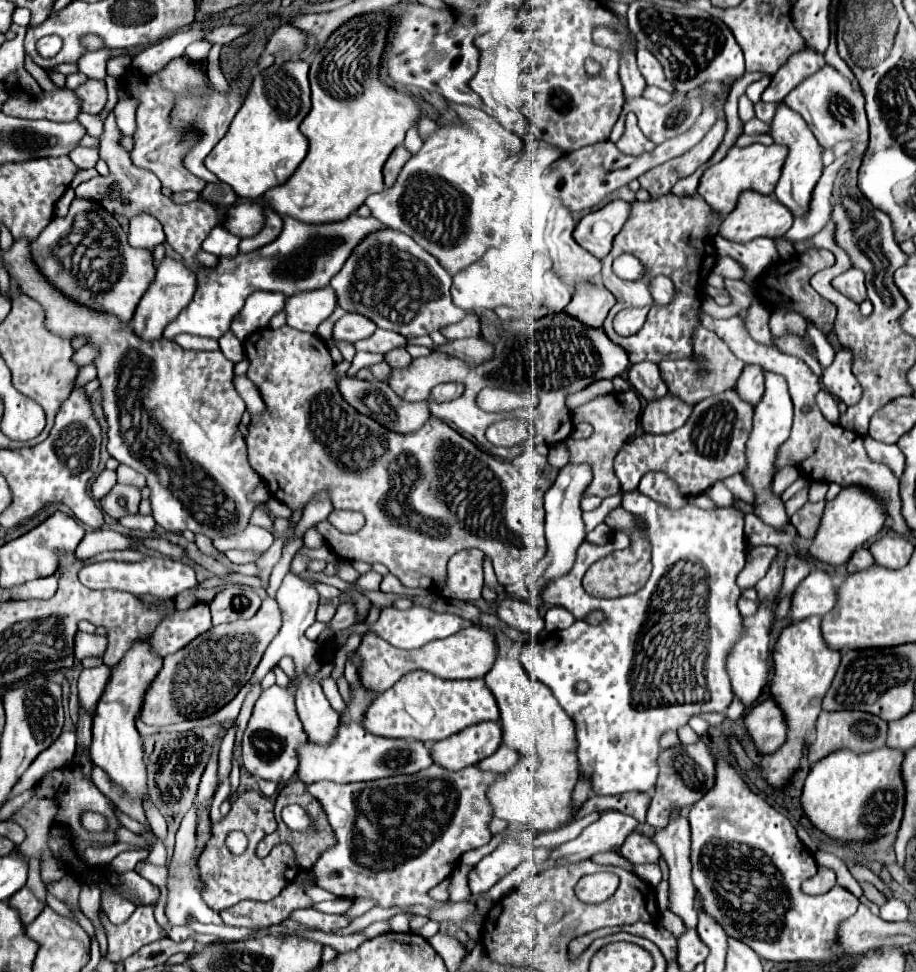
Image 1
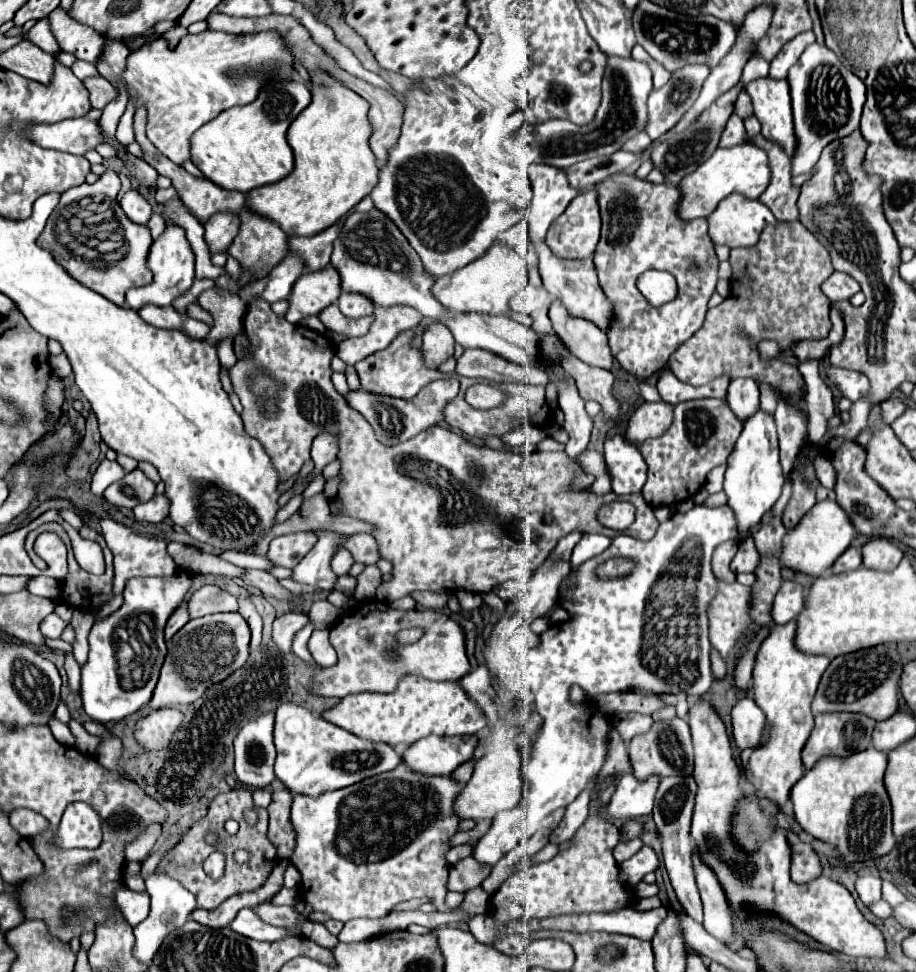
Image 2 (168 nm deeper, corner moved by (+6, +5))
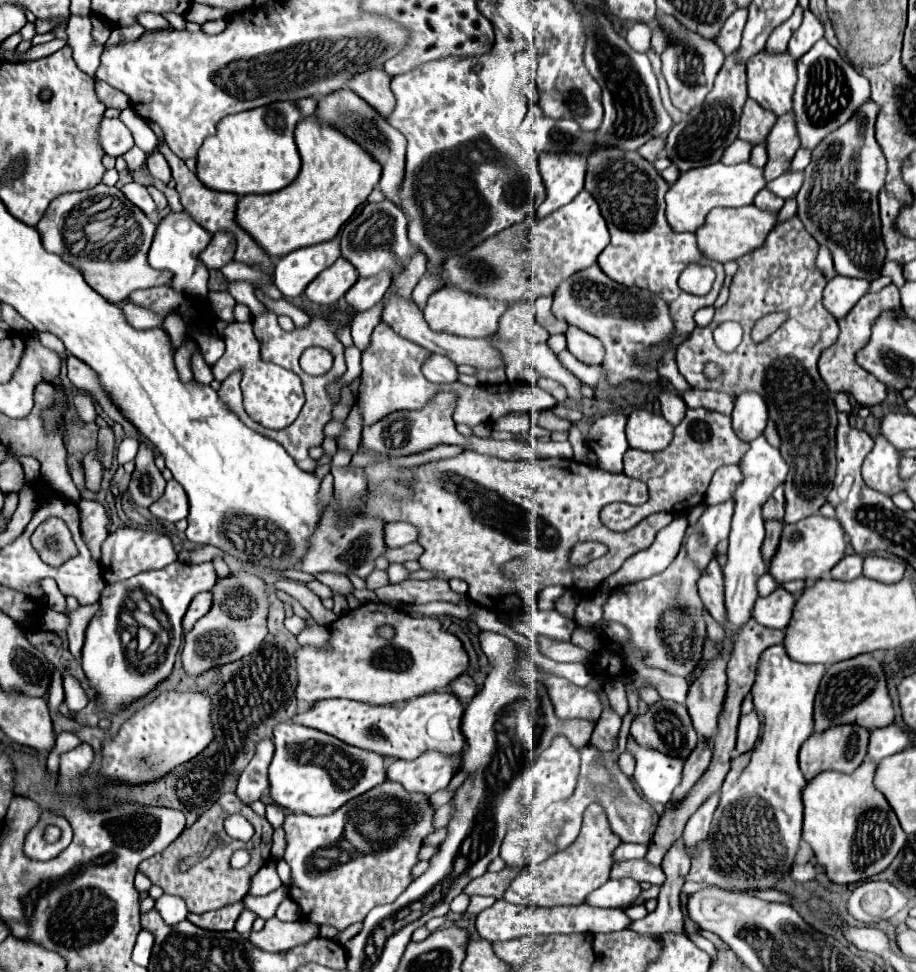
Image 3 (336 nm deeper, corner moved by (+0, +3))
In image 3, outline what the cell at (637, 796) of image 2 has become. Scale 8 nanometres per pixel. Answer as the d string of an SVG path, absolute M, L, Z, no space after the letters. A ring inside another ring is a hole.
M631 736L627 748L631 748L637 758L633 774L635 786L641 790L647 802L665 806L671 800L671 792L679 784L683 760L663 756L661 752L651 752L651 748L639 748Z

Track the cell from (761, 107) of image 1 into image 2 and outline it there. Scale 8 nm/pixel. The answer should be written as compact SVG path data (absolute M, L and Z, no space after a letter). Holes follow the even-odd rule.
M743 90L741 94L739 94L739 98L737 98L737 102L735 102L735 114L739 116L739 118L749 118L749 116L753 116L753 106L751 106L751 98L747 96L747 92Z

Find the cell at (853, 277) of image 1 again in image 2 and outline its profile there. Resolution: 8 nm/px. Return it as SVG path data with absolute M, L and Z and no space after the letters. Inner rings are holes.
M833 272L823 282L821 290L825 292L827 298L831 298L831 302L843 302L843 300L849 300L853 294L857 294L861 290L861 286L853 278L849 278L849 274Z

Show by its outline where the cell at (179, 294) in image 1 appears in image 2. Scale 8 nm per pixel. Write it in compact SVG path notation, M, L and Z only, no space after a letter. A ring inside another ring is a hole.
M169 224L165 228L165 232L153 240L151 250L149 250L149 258L147 258L147 266L153 272L153 282L149 286L133 288L127 292L125 300L127 300L129 308L139 310L145 304L169 306L175 298L179 298L185 290L189 290L189 286L193 284L193 278L195 278L195 254L191 250L191 244L187 240L185 230L181 226Z

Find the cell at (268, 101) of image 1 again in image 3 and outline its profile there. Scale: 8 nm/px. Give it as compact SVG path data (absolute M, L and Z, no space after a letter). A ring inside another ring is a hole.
M273 102L261 108L231 114L217 124L217 132L207 136L197 156L199 180L221 192L245 194L269 194L289 186L299 170L301 156L293 142L293 130L301 120L301 112L295 102Z

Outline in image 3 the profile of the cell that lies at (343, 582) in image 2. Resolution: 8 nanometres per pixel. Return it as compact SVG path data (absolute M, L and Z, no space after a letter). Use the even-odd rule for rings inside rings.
M373 570L365 578L365 584L367 584L367 590L377 590L381 586L387 586L387 574L385 574L385 570Z

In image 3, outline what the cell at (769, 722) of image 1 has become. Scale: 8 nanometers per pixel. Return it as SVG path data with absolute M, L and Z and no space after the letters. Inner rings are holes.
M755 710L747 716L741 716L739 734L737 734L737 752L743 754L743 752L753 750L753 746L759 738L759 728L761 728L761 722L759 722L759 716Z

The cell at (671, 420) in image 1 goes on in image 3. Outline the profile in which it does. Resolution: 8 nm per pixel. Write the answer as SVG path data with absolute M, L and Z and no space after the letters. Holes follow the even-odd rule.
M633 410L627 420L627 440L631 448L643 452L663 450L673 440L673 426L663 416L647 410Z

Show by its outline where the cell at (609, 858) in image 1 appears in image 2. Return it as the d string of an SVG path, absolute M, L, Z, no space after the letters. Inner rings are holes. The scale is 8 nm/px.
M635 838L635 840L627 840L627 842L619 842L613 850L613 856L617 862L623 862L627 858L631 858L637 850L643 848L643 840L641 838Z

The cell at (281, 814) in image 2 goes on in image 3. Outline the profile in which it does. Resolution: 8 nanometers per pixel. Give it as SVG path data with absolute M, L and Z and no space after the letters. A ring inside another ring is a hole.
M275 828L275 832L273 832L273 848L271 848L271 856L273 856L275 860L281 860L281 858L283 858L283 854L285 854L285 844L287 844L287 840L285 840L285 830L283 830L283 828Z

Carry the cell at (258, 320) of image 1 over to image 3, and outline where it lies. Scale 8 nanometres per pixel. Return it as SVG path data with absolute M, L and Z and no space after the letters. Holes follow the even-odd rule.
M337 236L329 242L299 248L279 258L275 266L275 278L279 278L279 288L283 296L287 300L299 296L307 288L307 284L325 268L329 268L339 256L341 252L339 252L339 236Z

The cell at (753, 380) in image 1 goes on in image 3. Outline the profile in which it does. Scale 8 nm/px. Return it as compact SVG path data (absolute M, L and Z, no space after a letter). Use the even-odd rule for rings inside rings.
M751 390L735 396L735 410L731 414L733 428L741 440L751 442L753 436L759 436L767 424L767 404L765 400Z

